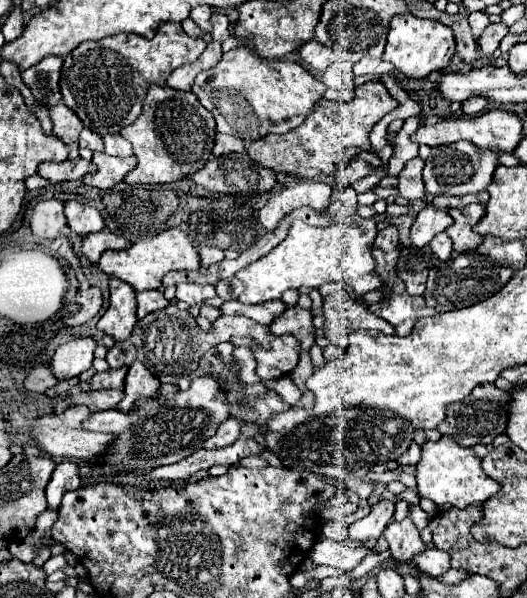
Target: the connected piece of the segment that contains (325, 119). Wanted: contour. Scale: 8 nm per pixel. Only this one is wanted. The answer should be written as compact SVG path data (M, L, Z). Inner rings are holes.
M366 82L364 86L356 88L356 94L350 102L332 102L320 98L314 110L306 116L304 124L278 136L268 134L266 138L256 140L248 154L252 160L262 162L264 168L272 168L276 172L288 172L304 180L312 180L320 174L334 174L338 168L344 170L356 150L376 152L370 144L370 130L382 120L384 114L394 110L398 102L388 94L384 84L380 82Z

